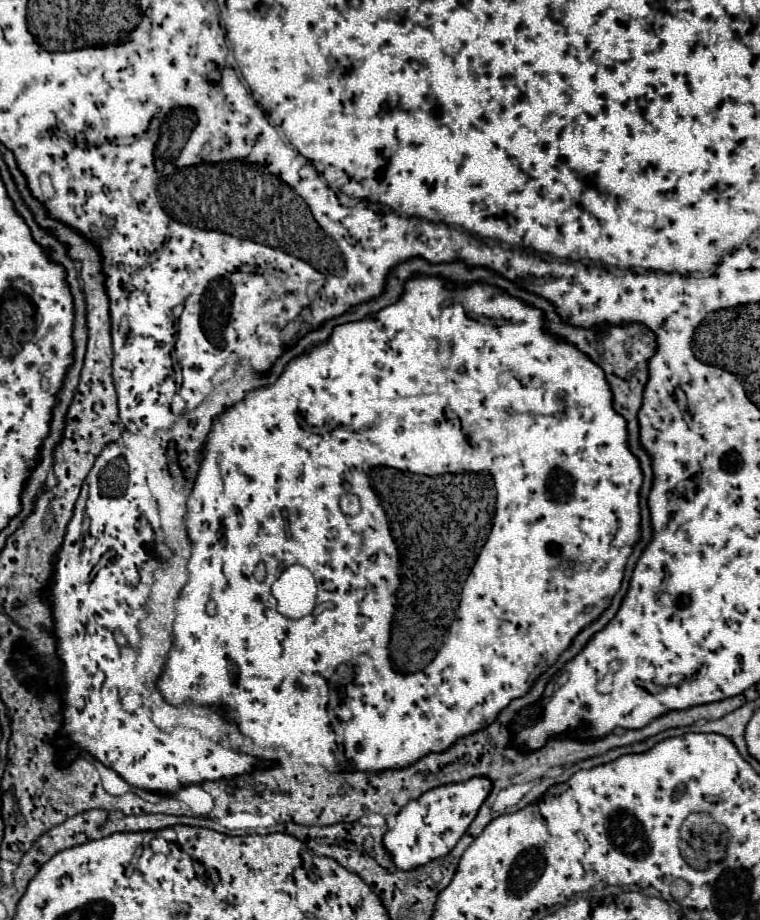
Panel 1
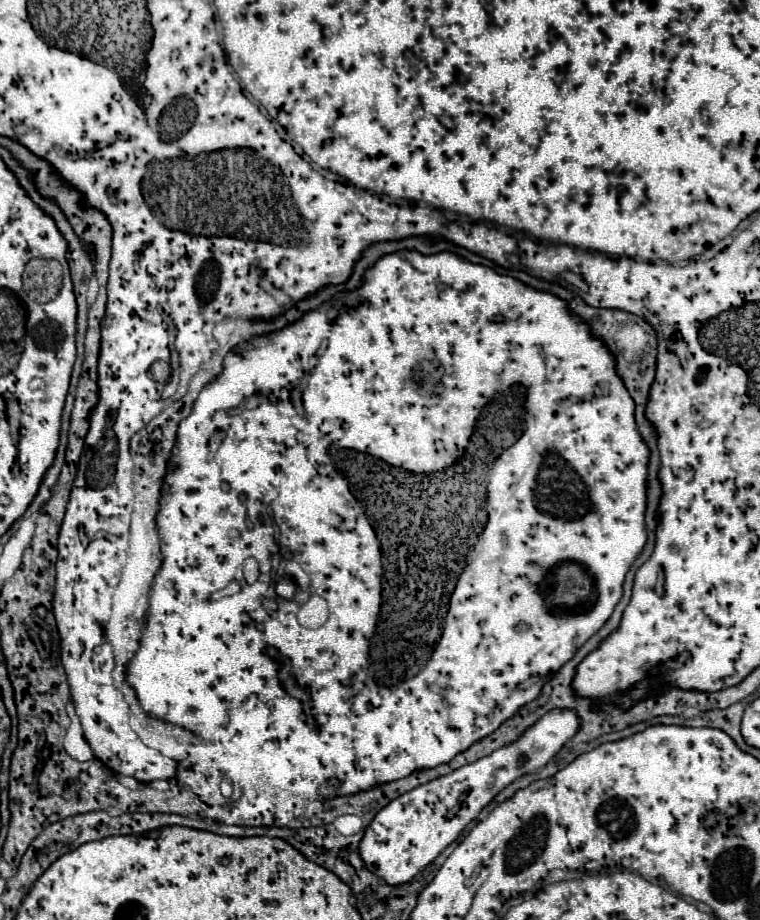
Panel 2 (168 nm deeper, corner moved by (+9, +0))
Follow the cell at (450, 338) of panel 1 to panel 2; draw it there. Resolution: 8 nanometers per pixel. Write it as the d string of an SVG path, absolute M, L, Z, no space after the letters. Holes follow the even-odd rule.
M392 253L368 269L364 281L354 293L336 295L336 301L332 299L320 309L306 313L286 329L244 343L240 353L228 353L222 373L202 389L192 413L180 423L178 443L172 451L156 517L164 563L150 591L148 625L140 649L128 663L126 681L134 687L146 713L190 729L214 747L212 753L200 759L202 765L182 765L178 769L182 781L190 783L194 791L196 783L220 783L226 773L232 783L278 785L278 789L300 797L332 799L402 779L416 769L448 763L456 753L496 731L522 705L536 699L546 679L606 623L622 597L626 571L646 543L644 483L650 453L634 423L634 401L614 371L614 357L590 335L588 325L568 313L562 299L534 291L512 277L498 275L490 267L468 263L454 253ZM276 527L280 531L282 553L290 553L310 577L308 589L300 591L296 601L290 603L278 599L274 591L268 593L276 577L270 563L264 577L268 585L260 583L260 579L254 585L246 585L242 577L246 557L254 557L260 563L260 531L274 533ZM562 559L582 563L592 575L598 593L592 607L574 613L556 613L544 605L542 581ZM230 581L238 581L242 591L212 601L210 595L224 589ZM310 595L322 595L328 601L330 617L322 627L302 631L302 625L296 621L296 611ZM282 659L292 663L298 685L310 689L310 715L298 697L286 693L278 677L282 665L276 661Z

